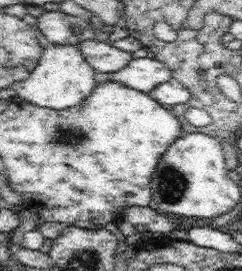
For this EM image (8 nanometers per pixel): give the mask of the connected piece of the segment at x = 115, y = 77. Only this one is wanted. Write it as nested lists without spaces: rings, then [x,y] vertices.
[[[155,58],[133,59],[124,69],[110,73],[110,80],[124,87],[147,93],[152,88],[172,79],[172,72]]]

